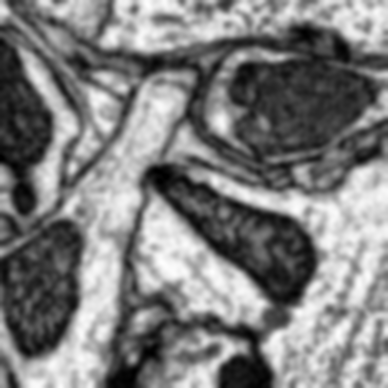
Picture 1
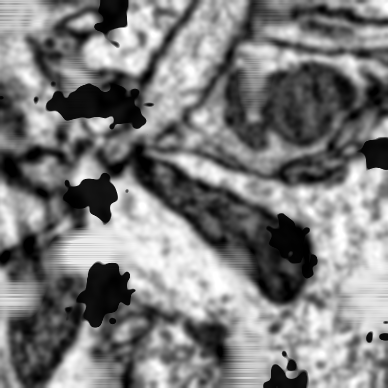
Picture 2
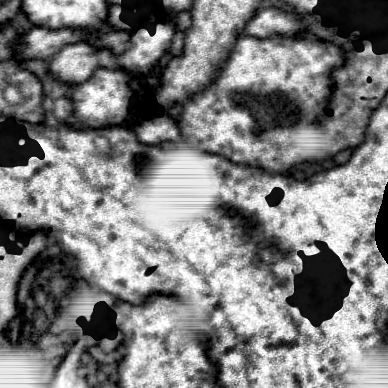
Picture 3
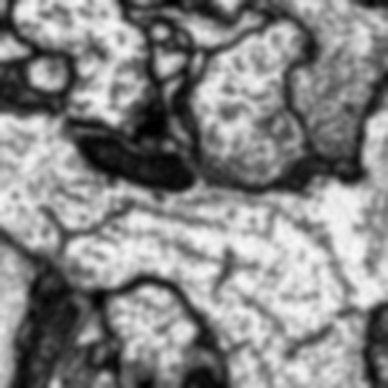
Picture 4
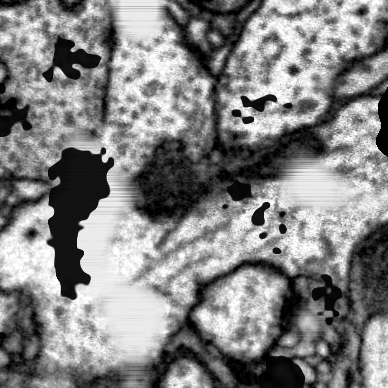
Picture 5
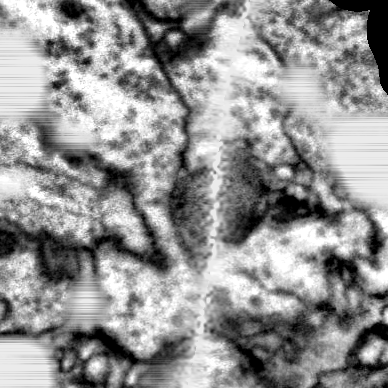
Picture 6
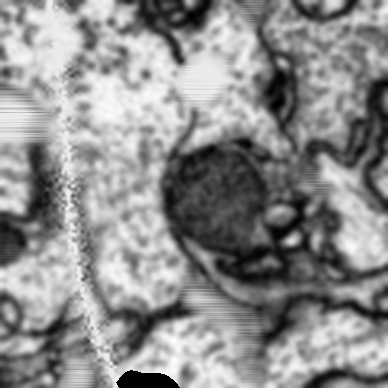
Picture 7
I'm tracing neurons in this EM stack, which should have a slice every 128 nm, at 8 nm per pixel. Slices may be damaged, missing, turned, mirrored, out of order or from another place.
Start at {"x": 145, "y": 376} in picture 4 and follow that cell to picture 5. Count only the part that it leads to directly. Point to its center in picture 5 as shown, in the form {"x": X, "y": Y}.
{"x": 242, "y": 313}

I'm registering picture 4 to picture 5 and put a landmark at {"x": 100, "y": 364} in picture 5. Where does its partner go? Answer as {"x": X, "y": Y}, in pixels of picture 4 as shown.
{"x": 287, "y": 364}

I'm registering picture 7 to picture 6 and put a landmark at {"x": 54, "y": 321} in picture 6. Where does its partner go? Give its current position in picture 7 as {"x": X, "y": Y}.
{"x": 59, "y": 324}

